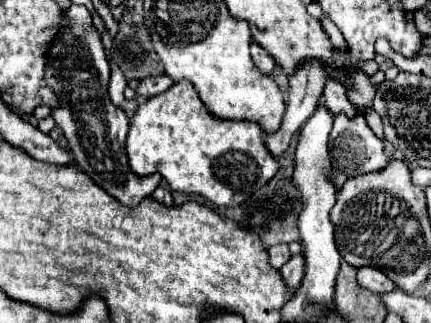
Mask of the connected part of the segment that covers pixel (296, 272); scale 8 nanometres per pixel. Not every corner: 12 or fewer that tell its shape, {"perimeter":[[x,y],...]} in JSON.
{"perimeter":[[290,257],[280,275],[290,291],[304,275],[304,257]]}

